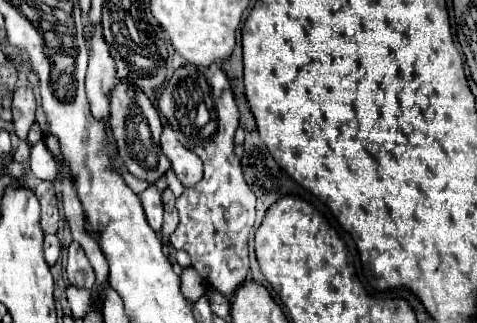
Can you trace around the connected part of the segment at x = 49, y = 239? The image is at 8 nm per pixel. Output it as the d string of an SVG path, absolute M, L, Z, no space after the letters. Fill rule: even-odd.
M46 235L42 249L44 249L46 263L48 265L54 265L56 259L58 259L58 255L60 255L60 241L58 241L58 237L56 235Z

